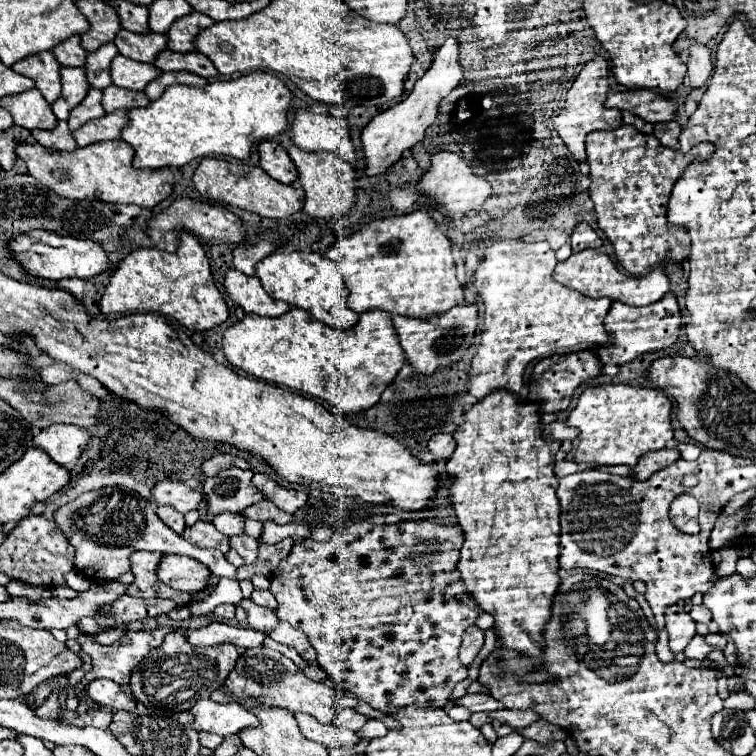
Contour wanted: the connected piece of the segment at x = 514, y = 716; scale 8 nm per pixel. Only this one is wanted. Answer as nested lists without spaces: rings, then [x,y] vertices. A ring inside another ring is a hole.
[[[503,709],[503,711],[489,713],[489,717],[501,721],[501,723],[513,727],[513,729],[525,729],[525,727],[529,727],[529,725],[533,725],[535,721],[541,719],[541,717],[539,717],[535,711],[531,711],[531,709],[527,709],[527,711],[507,711],[507,709]]]

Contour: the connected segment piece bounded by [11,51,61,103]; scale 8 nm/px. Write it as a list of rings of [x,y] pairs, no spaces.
[[[51,51],[31,55],[23,61],[17,61],[15,65],[11,65],[11,69],[33,79],[35,87],[43,93],[47,103],[55,103],[59,99],[59,95],[61,95],[61,75],[59,75],[61,65]]]

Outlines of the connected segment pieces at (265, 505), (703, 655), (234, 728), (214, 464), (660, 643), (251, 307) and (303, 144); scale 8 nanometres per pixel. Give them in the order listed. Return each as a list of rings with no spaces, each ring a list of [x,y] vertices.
[[[263,499],[263,501],[247,507],[247,509],[245,509],[245,515],[247,515],[249,519],[257,519],[257,521],[269,521],[269,519],[273,519],[273,521],[277,521],[277,523],[281,523],[281,525],[293,521],[293,515],[291,515],[291,513],[281,511],[281,509],[275,507],[269,499]]]
[[[693,637],[691,639],[691,643],[685,647],[685,657],[689,657],[689,659],[707,659],[707,655],[713,651],[713,647],[711,645],[707,645],[705,641],[703,641],[703,637]]]
[[[211,699],[199,701],[191,713],[195,715],[195,729],[197,731],[209,731],[217,735],[233,735],[247,727],[259,725],[259,719],[255,713],[249,713],[241,703],[215,703]]]
[[[219,453],[219,455],[213,455],[211,459],[207,459],[207,461],[203,463],[203,473],[205,473],[207,477],[213,477],[213,475],[217,475],[221,469],[231,467],[231,465],[241,467],[241,469],[251,469],[251,463],[249,463],[245,457],[241,457],[241,455],[229,455],[229,453]]]
[[[659,633],[659,639],[657,639],[657,657],[661,663],[669,663],[671,659],[675,659],[675,655],[669,651],[669,645],[667,645],[667,633]]]
[[[229,269],[225,273],[223,285],[229,299],[243,307],[245,313],[255,313],[261,317],[279,317],[291,309],[291,305],[269,297],[257,277],[247,277],[237,269]]]
[[[299,109],[291,129],[291,141],[309,153],[331,151],[347,163],[357,161],[355,147],[351,145],[351,135],[345,119],[333,115],[315,115],[311,111]]]

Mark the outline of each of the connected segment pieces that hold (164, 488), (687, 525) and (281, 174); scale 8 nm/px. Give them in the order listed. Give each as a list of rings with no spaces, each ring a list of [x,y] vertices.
[[[161,481],[153,487],[151,495],[159,505],[173,505],[175,509],[179,509],[179,513],[189,513],[193,509],[199,509],[205,501],[203,493],[179,481]]]
[[[679,495],[673,503],[671,503],[671,511],[669,517],[673,521],[673,525],[689,535],[697,535],[699,529],[699,521],[697,521],[697,513],[699,513],[699,505],[697,499],[691,495]]]
[[[263,141],[259,145],[261,167],[279,183],[291,185],[297,179],[297,167],[293,165],[289,153],[275,141]]]

